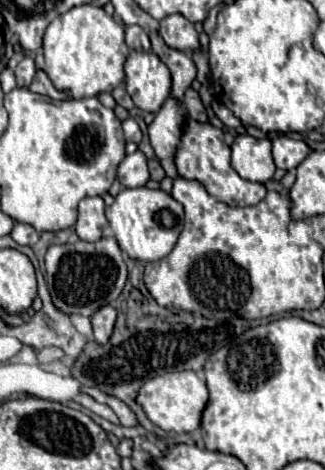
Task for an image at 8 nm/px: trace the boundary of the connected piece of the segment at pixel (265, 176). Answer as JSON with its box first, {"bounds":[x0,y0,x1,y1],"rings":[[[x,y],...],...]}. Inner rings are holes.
{"bounds":[231,135,275,183],"rings":[[[237,135],[235,143],[231,145],[231,165],[243,179],[267,183],[275,175],[271,141]]]}

